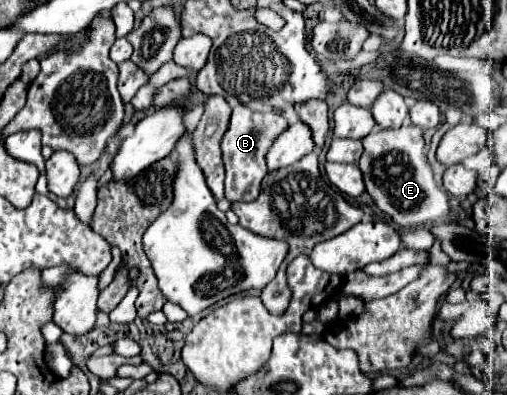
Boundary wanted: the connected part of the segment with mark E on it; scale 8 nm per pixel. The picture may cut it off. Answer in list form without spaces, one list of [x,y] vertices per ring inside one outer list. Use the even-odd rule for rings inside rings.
[[[401,126],[395,130],[373,130],[363,138],[363,156],[359,168],[363,172],[367,194],[387,216],[401,228],[435,224],[449,216],[451,204],[445,188],[435,182],[433,170],[425,156],[423,130],[417,126]]]

